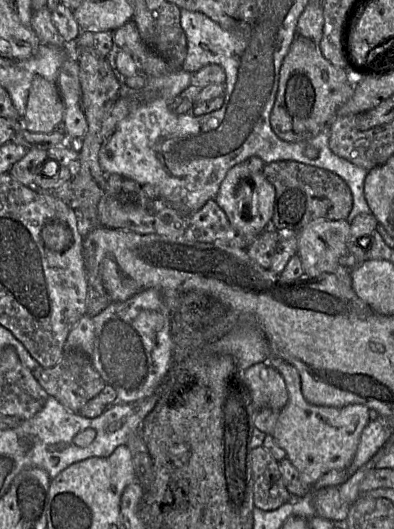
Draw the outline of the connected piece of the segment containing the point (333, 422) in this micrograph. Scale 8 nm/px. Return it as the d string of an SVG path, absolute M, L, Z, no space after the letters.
M270 357L269 364L283 377L288 392L287 403L279 411L271 436L285 450L286 458L299 471L303 481L312 487L325 473L348 468L356 455L361 433L371 420L369 408L361 404L350 404L341 408L313 405L303 396L300 374L293 365L277 357Z

